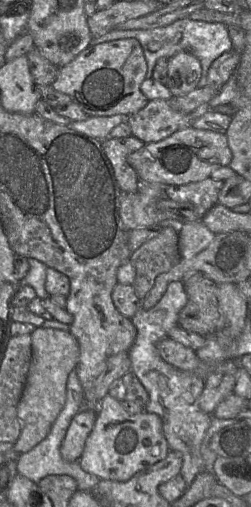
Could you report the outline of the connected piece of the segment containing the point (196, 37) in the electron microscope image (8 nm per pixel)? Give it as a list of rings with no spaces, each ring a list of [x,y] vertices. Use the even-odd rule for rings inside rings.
[[[188,18],[180,19],[172,24],[150,30],[119,30],[114,29],[103,36],[92,38],[90,45],[109,42],[124,38],[134,38],[139,41],[147,63],[146,78],[152,78],[153,69],[158,59],[170,58],[181,51],[187,51],[200,60],[202,67],[201,78],[197,88],[207,85],[207,75],[213,61],[232,49],[227,26],[223,23],[196,21]]]

